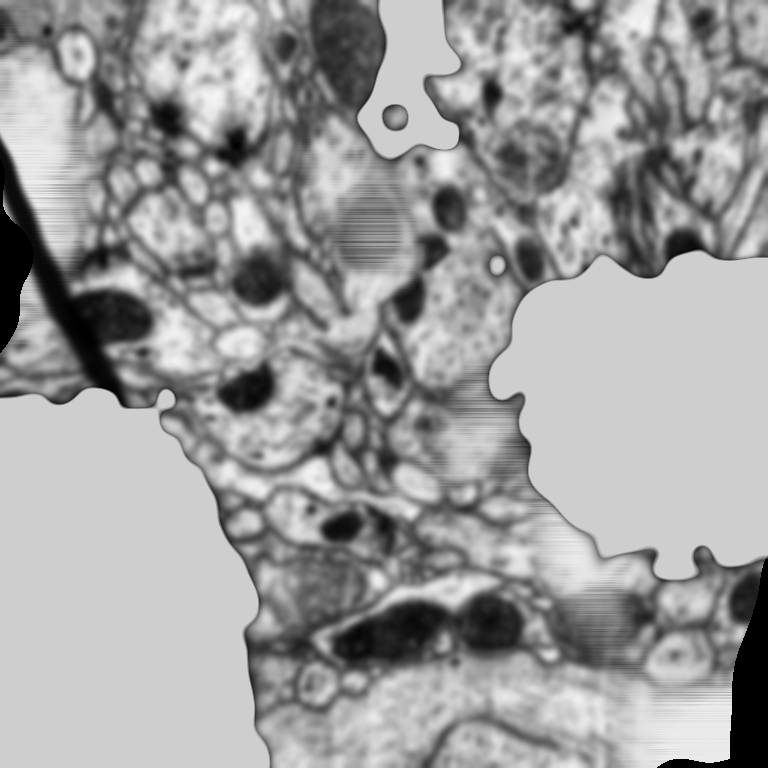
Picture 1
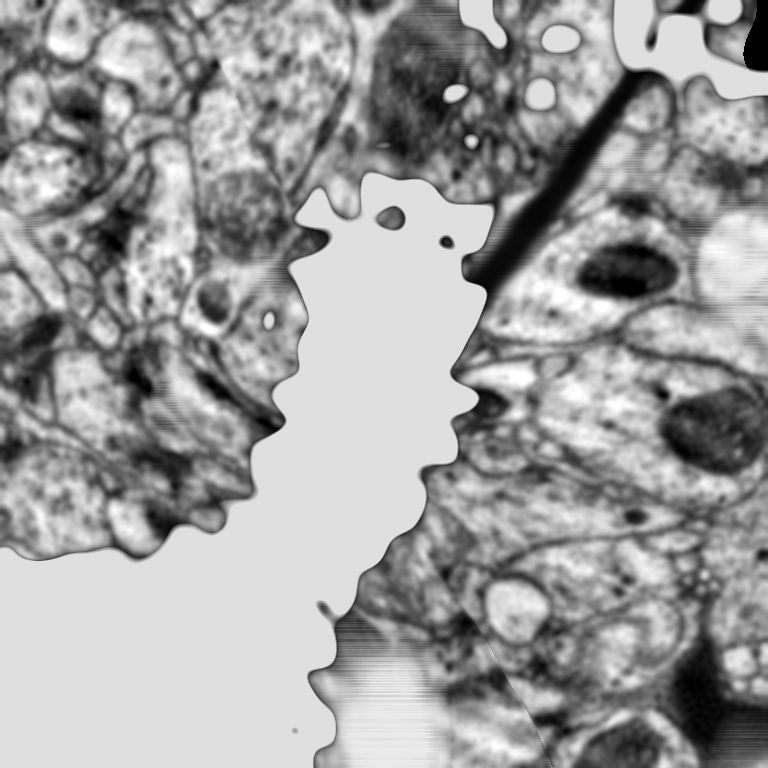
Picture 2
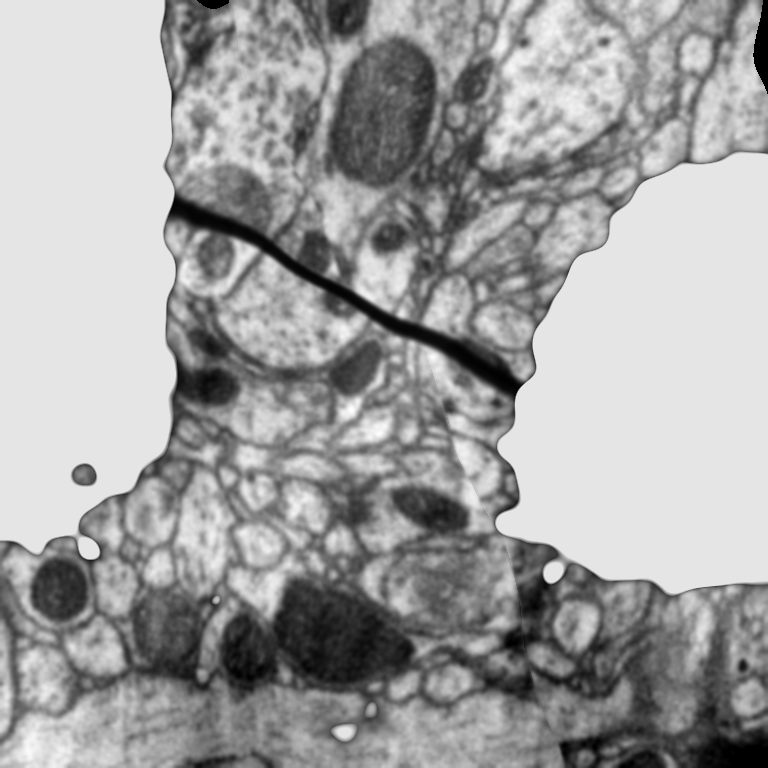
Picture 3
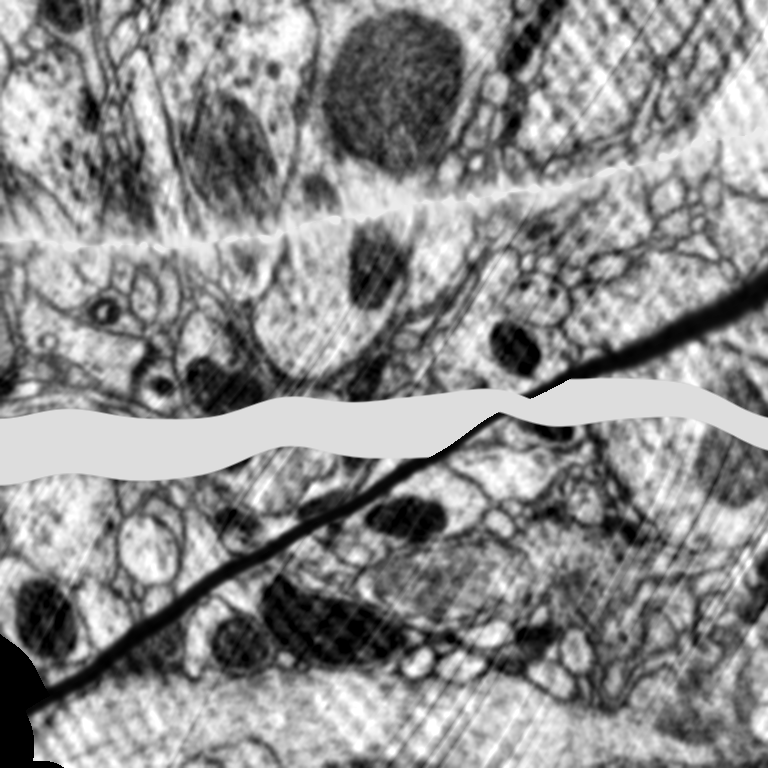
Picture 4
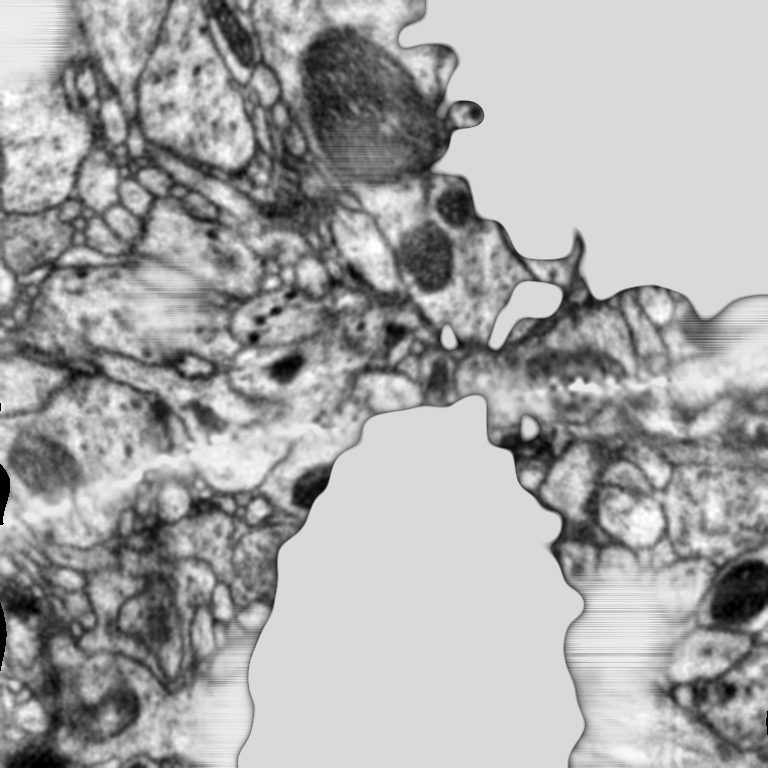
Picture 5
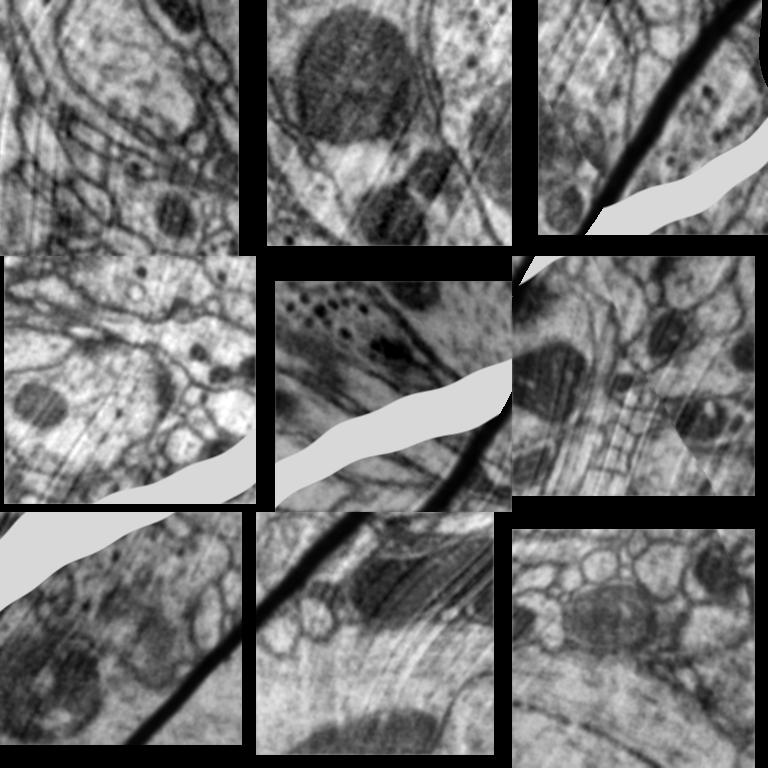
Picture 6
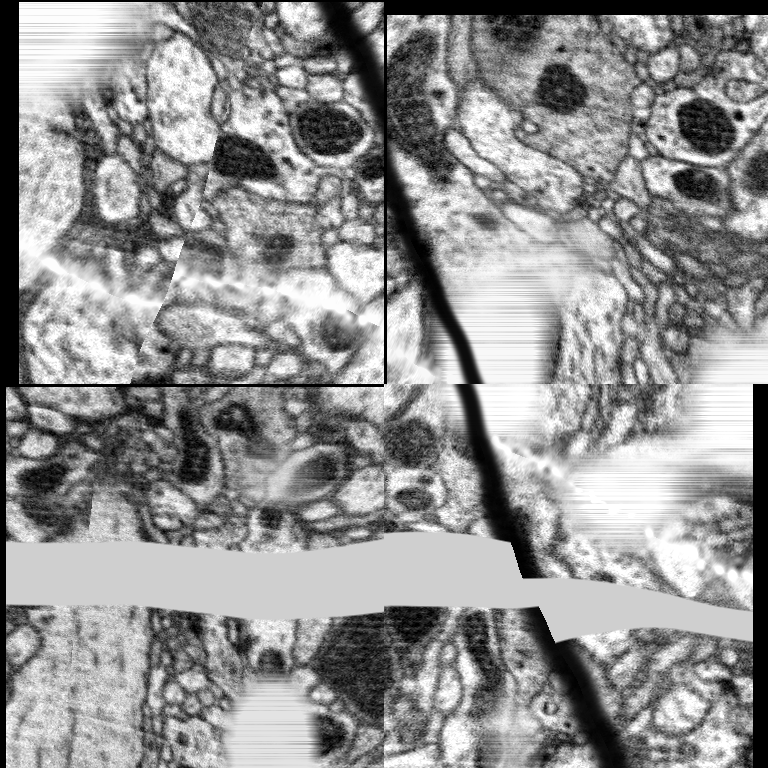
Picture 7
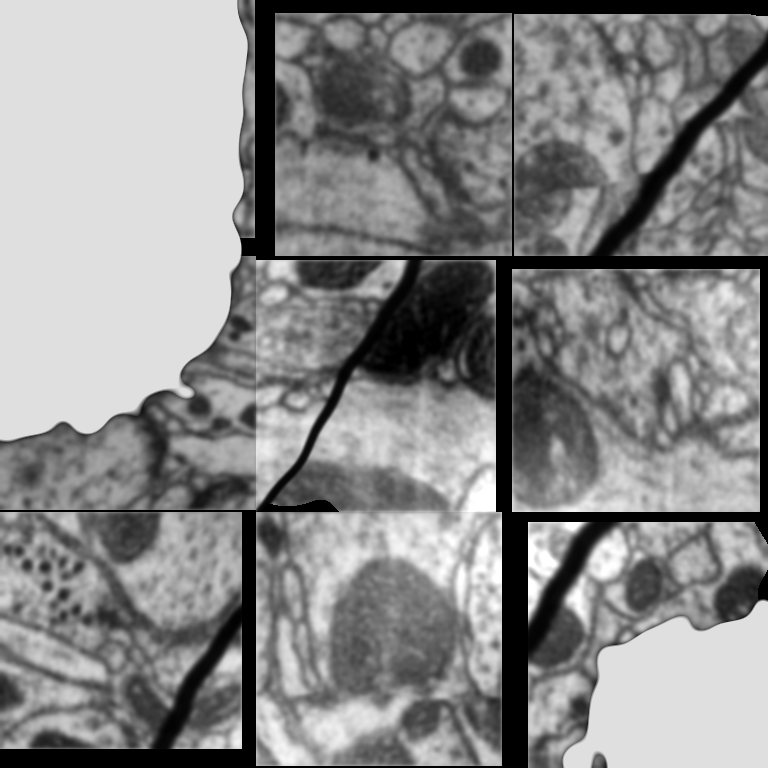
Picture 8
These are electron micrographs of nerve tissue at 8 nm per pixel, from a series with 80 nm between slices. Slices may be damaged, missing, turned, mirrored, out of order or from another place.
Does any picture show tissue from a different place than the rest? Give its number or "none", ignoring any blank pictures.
7

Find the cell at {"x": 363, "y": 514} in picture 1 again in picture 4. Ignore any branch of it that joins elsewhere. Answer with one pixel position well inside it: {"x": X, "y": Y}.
{"x": 414, "y": 501}

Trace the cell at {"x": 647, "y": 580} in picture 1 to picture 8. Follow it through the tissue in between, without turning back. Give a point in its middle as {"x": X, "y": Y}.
{"x": 344, "y": 35}

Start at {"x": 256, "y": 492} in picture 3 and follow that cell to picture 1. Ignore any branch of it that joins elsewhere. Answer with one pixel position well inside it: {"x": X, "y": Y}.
{"x": 499, "y": 509}

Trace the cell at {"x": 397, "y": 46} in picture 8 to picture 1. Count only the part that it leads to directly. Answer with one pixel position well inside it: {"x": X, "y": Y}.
{"x": 686, "y": 599}

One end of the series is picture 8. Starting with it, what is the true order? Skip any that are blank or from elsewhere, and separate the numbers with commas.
8, 6, 5, 4, 3, 2, 1

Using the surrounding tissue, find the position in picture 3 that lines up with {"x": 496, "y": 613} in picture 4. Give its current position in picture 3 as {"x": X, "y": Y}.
{"x": 504, "y": 619}

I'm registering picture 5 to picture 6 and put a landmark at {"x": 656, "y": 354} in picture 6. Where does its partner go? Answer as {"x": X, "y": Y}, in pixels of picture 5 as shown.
{"x": 685, "y": 346}

